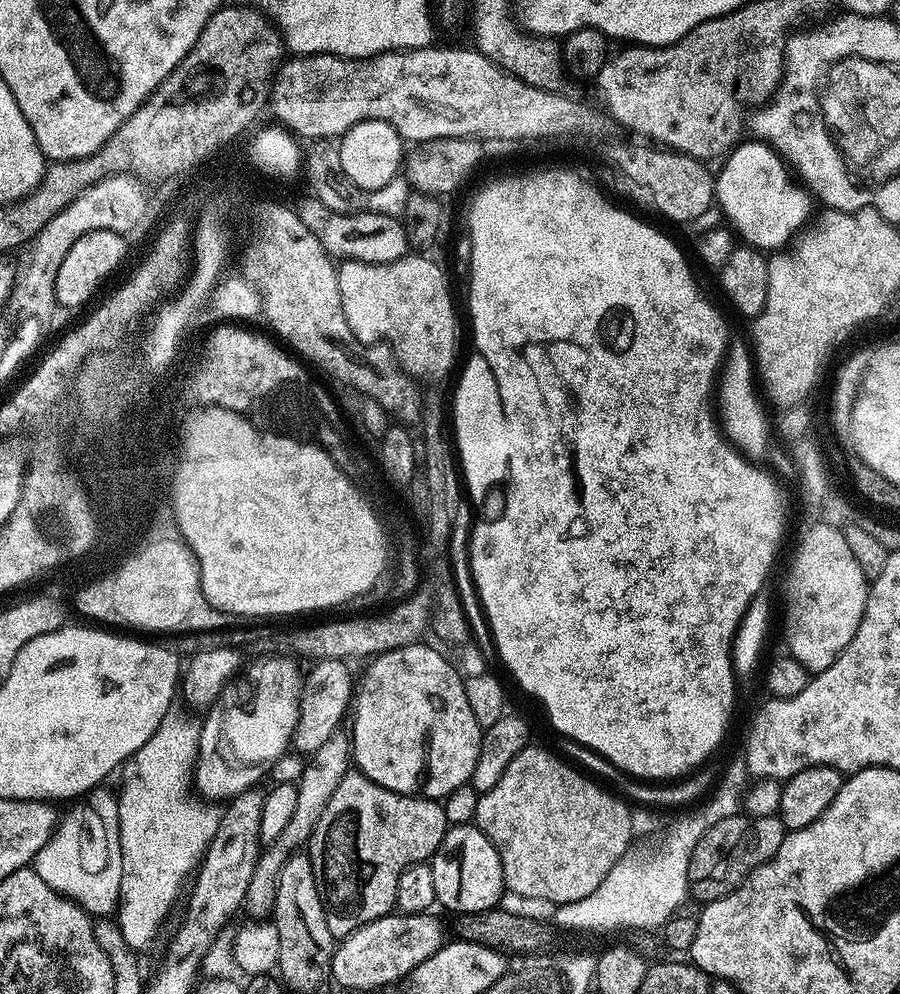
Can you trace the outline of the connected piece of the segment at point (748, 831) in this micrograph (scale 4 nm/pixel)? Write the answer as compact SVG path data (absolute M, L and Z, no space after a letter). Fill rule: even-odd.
M737 814L722 818L696 843L688 863L688 890L691 899L707 902L730 894L758 866L762 866L782 846L786 829L775 816Z

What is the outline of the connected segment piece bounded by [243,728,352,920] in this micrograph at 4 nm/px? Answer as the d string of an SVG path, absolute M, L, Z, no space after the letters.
M339 728L311 755L300 780L296 784L298 801L294 808L293 817L287 822L278 838L271 841L256 860L253 877L250 878L250 885L247 886L243 907L245 913L248 912L251 915L249 916L251 919L264 920L271 917L273 907L277 902L282 868L292 855L301 851L310 841L322 814L325 812L326 803L330 802L330 797L337 790L339 782L351 769L351 754L351 733L347 729Z

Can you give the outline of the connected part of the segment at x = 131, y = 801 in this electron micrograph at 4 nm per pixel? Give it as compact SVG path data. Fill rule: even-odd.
M173 708L164 716L159 728L134 755L121 765L118 787L119 845L122 853L122 881L119 886L116 921L129 946L142 950L155 936L162 920L171 910L180 888L189 874L197 869L205 850L213 840L216 822L221 820L196 820L196 804L182 800L186 796L186 774L194 748L201 736L199 723L188 718L184 711Z

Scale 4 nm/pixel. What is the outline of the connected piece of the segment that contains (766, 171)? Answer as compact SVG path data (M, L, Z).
M755 138L746 140L727 153L720 173L715 173L714 200L723 219L745 245L761 250L780 250L809 223L813 201L796 180L797 185L792 181L794 176L789 165L770 143Z

